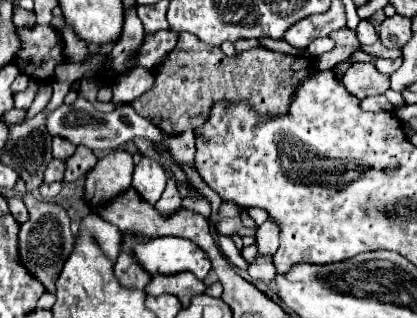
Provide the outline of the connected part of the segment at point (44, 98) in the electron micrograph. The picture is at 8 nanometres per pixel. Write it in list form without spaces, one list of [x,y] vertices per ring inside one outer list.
[[[42,82],[39,85],[36,97],[28,109],[25,120],[33,118],[38,112],[41,112],[49,103],[53,94],[53,88],[50,82]]]

